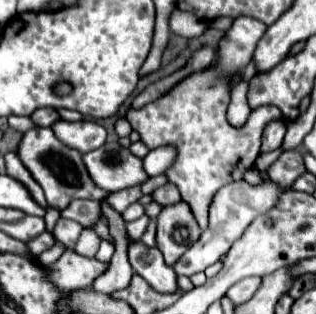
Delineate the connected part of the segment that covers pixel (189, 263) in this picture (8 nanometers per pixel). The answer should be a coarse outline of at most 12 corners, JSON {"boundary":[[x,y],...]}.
{"boundary":[[233,181],[209,205],[209,227],[173,265],[191,277],[217,263],[285,189]]}

